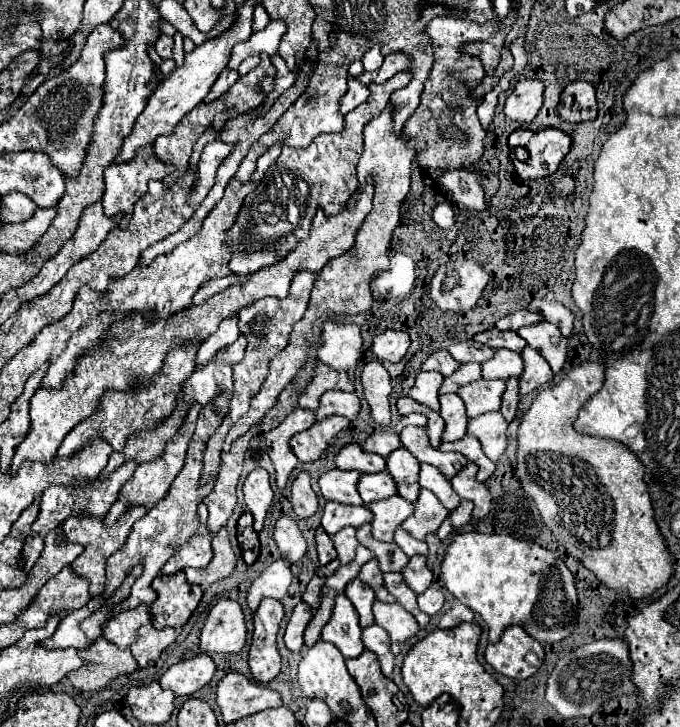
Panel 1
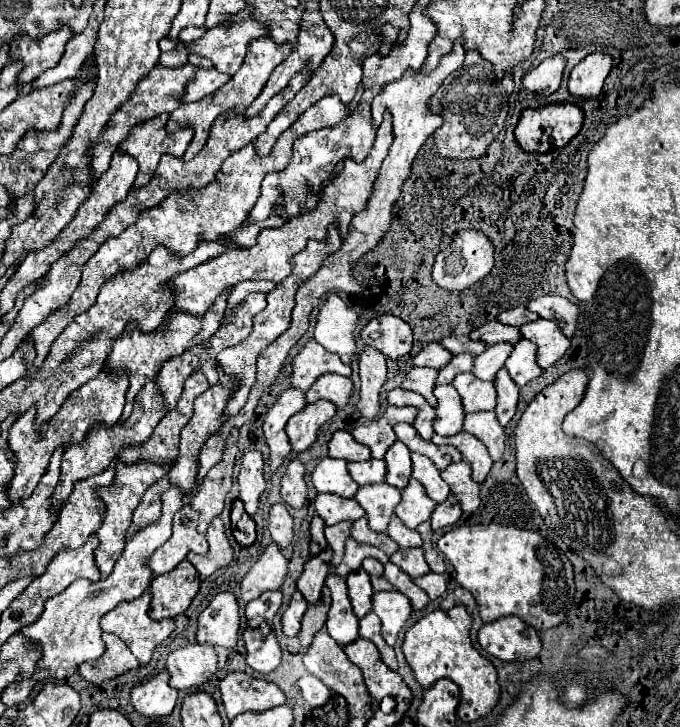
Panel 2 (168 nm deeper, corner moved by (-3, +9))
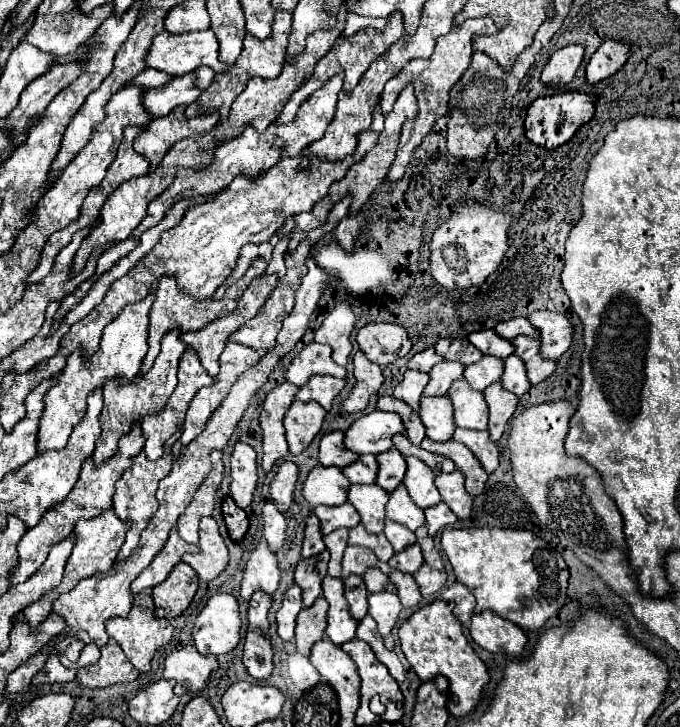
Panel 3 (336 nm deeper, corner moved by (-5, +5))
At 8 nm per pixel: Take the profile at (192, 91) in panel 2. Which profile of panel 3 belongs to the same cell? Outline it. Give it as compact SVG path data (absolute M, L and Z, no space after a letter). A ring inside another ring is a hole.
M194 73L174 77L162 87L156 89L146 89L142 93L144 97L144 109L152 117L166 117L174 107L180 105L190 105L200 97L200 89L194 85Z

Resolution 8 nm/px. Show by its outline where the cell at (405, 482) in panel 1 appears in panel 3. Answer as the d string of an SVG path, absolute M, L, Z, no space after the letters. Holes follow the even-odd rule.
M390 449L390 451L382 453L382 455L378 455L376 461L378 461L376 483L384 491L392 493L402 483L402 477L406 473L406 461L404 461L404 457L396 449Z

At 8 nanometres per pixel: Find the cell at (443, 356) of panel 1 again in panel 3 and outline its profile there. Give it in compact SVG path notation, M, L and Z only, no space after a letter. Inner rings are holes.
M428 347L424 351L420 351L418 355L414 355L410 361L408 361L408 369L420 369L420 371L430 371L434 363L440 363L442 357L436 355L434 347Z

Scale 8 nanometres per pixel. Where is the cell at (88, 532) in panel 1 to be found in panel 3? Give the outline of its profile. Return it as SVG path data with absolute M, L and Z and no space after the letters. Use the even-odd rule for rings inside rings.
M178 431L174 434L174 437L170 437L170 441L166 441L166 445L164 445L164 455L162 455L158 461L148 461L144 453L138 453L136 457L132 457L132 467L130 467L130 471L126 471L126 473L118 479L118 489L116 489L116 495L114 495L114 499L112 499L112 501L114 501L114 511L116 511L116 515L118 515L120 519L130 521L130 531L126 533L126 541L124 541L124 545L122 545L122 549L120 549L120 555L118 555L116 563L122 561L122 559L126 559L126 557L134 551L134 547L138 545L140 533L146 529L146 525L150 523L150 517L154 515L154 509L158 507L158 503L156 503L156 489L158 489L160 479L164 479L172 469L174 459L172 445L174 445L174 441L180 438L180 435L181 431Z

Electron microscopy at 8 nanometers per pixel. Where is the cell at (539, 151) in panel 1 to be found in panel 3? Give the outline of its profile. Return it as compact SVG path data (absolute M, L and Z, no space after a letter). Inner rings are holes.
M566 91L566 93L558 93L552 97L540 97L536 99L530 107L528 107L528 117L526 117L526 137L546 149L556 149L560 145L564 145L576 131L580 125L588 123L594 115L594 105L596 105L596 95L588 95L588 93L578 93L578 91Z

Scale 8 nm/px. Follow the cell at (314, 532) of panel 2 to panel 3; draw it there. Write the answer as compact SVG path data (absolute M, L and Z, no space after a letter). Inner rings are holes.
M310 515L306 519L302 557L314 557L322 551L324 551L324 541L322 541L322 533L320 533L320 521L318 521L316 515Z

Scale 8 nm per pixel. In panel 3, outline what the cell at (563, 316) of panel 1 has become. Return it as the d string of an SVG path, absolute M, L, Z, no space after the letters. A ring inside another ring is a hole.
M536 311L528 319L534 329L540 331L540 345L542 345L542 359L558 361L558 357L570 347L572 343L572 325L564 313L552 311Z

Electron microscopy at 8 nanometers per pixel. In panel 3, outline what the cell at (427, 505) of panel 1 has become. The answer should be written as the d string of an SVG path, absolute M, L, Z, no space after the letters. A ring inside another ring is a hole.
M402 483L390 493L390 499L386 503L386 517L396 523L402 523L412 531L416 531L424 523L424 511L414 505Z

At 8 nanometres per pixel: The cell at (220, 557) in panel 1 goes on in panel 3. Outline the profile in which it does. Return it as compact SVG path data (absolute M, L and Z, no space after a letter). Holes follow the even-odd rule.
M202 517L202 521L200 521L198 547L200 547L200 553L186 555L186 557L182 557L182 561L188 563L198 573L200 581L212 581L228 565L228 549L224 545L218 525L212 517Z

